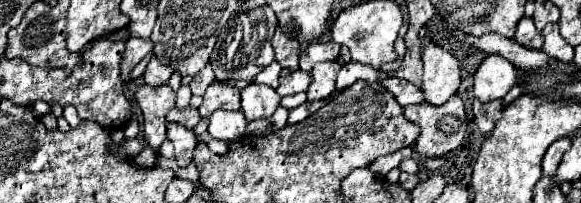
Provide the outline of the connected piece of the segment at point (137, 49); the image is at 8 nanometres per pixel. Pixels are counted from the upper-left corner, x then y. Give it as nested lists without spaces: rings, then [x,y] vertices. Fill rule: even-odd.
[[[130,37],[126,41],[126,51],[122,55],[122,63],[120,63],[120,79],[124,85],[130,85],[132,77],[132,69],[148,55],[152,53],[152,41],[144,41],[144,39],[138,39],[138,37]]]

